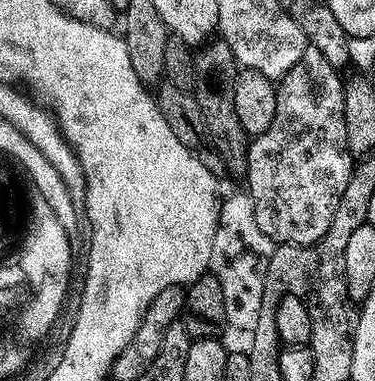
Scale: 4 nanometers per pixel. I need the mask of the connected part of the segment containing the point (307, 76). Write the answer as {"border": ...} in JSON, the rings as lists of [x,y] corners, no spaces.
{"border":[[[307,45],[300,60],[277,83],[276,116],[272,116],[268,132],[257,135],[247,145],[244,181],[250,185],[248,193],[255,201],[256,223],[274,244],[307,246],[320,240],[328,232],[348,185],[352,155],[344,132],[344,78],[338,74],[341,73],[314,46]]]}

